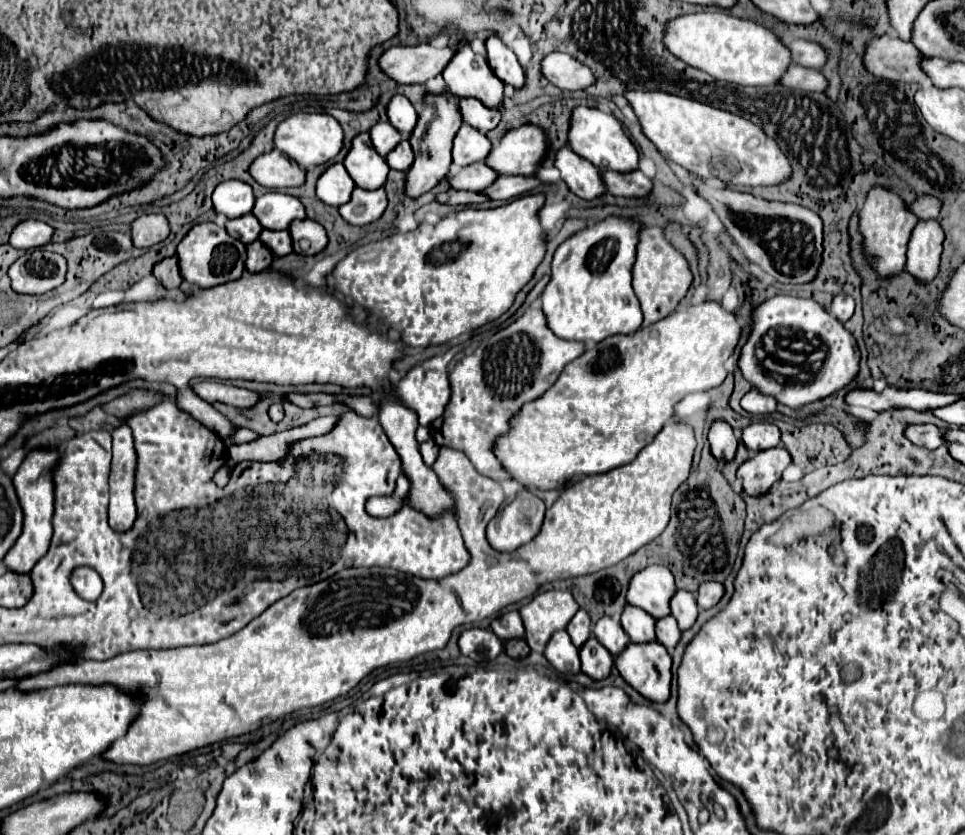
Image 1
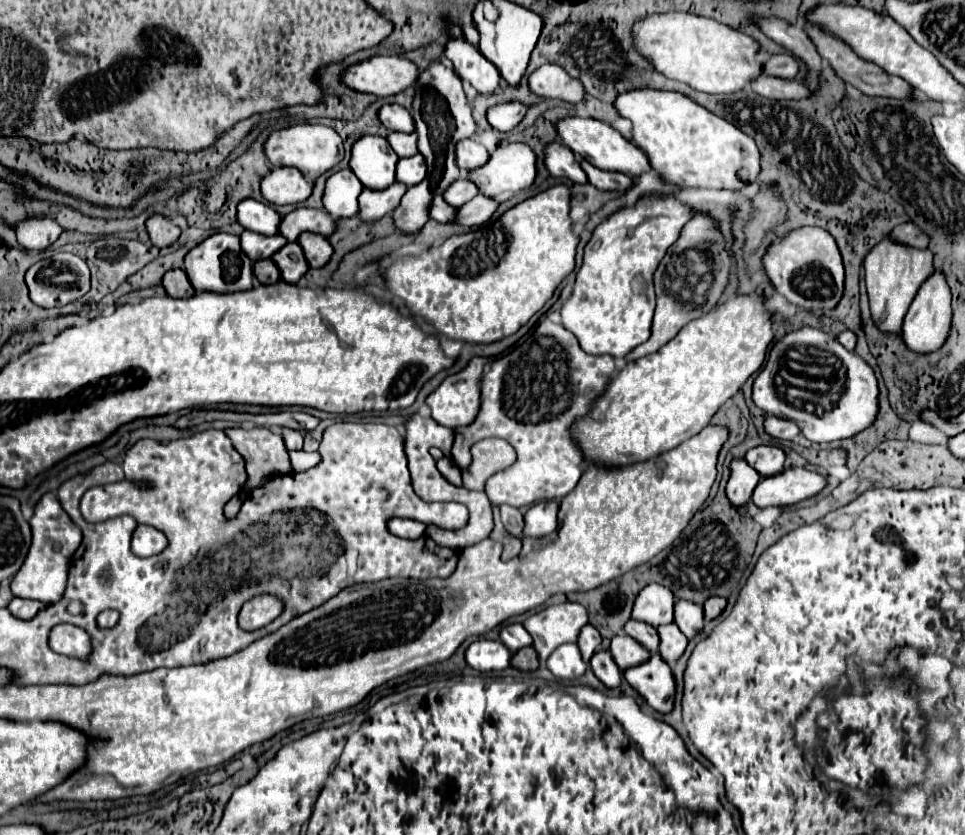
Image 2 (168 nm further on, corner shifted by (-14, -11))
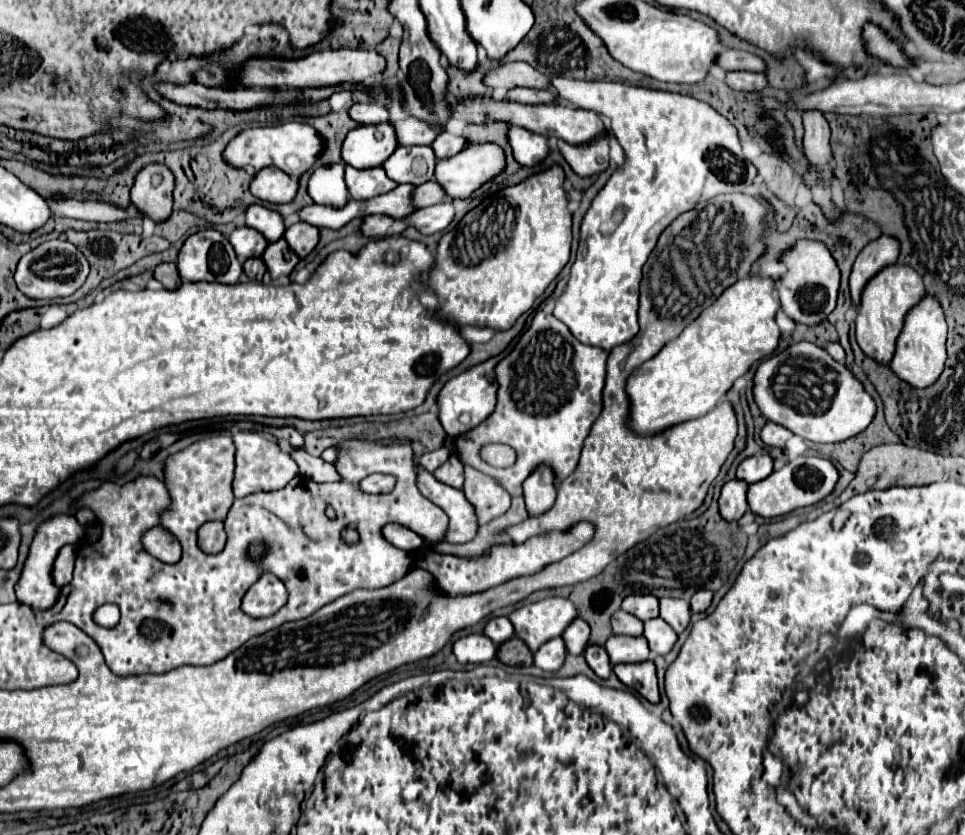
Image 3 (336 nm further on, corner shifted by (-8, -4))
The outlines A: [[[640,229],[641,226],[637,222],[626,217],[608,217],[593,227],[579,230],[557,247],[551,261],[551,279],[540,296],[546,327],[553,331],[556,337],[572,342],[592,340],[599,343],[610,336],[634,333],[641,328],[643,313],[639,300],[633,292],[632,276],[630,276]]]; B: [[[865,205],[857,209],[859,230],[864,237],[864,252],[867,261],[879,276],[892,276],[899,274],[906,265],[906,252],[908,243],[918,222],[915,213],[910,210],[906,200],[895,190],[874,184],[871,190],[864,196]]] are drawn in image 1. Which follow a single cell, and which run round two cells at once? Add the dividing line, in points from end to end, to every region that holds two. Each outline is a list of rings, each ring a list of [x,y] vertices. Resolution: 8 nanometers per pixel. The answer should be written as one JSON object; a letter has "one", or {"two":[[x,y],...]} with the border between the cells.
{"A":"one","B":"one"}

